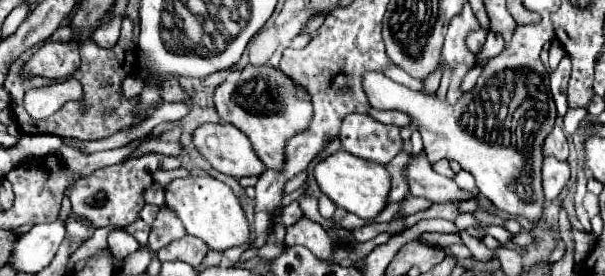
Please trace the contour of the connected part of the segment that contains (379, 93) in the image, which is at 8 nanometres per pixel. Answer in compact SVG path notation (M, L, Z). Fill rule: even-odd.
M552 20L516 26L512 40L504 44L504 50L498 56L484 64L476 86L454 106L446 100L442 102L434 96L396 84L382 72L366 72L362 76L362 88L372 108L398 110L412 118L412 124L422 136L430 164L442 158L456 160L474 176L478 192L492 200L496 208L540 222L544 210L540 178L544 160L542 142L554 128L556 120L548 68L540 60L540 50L550 40L554 40Z

